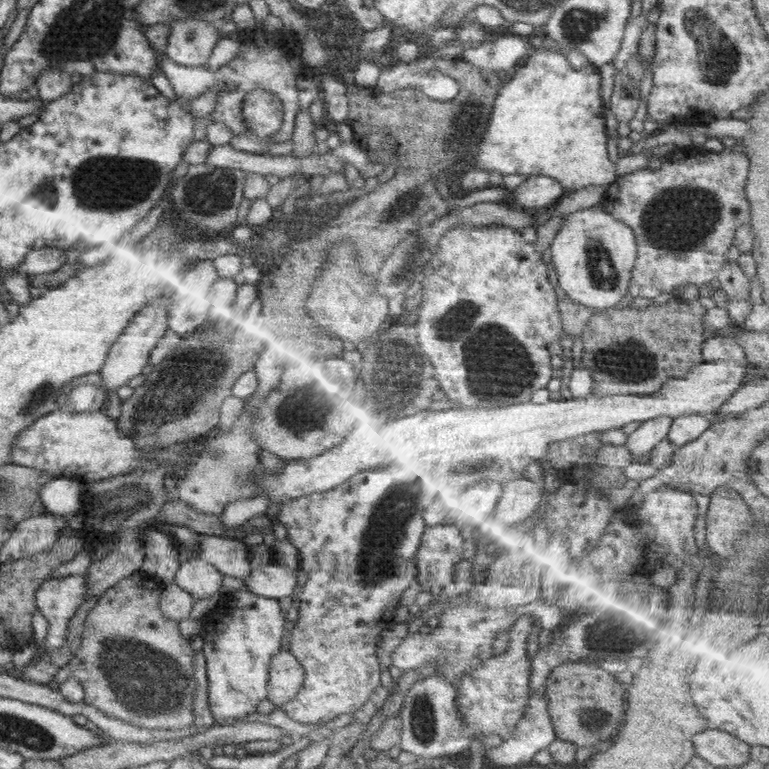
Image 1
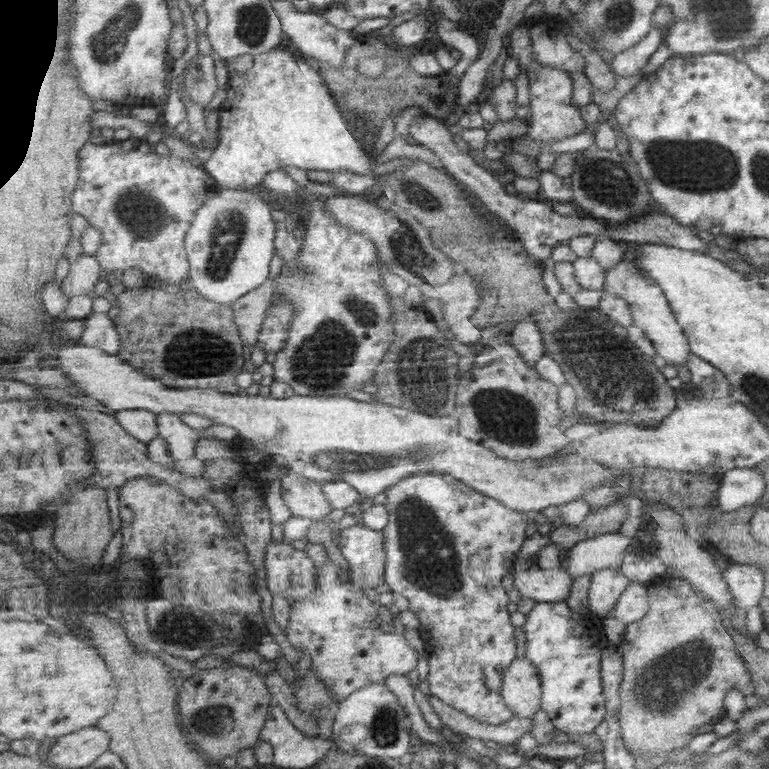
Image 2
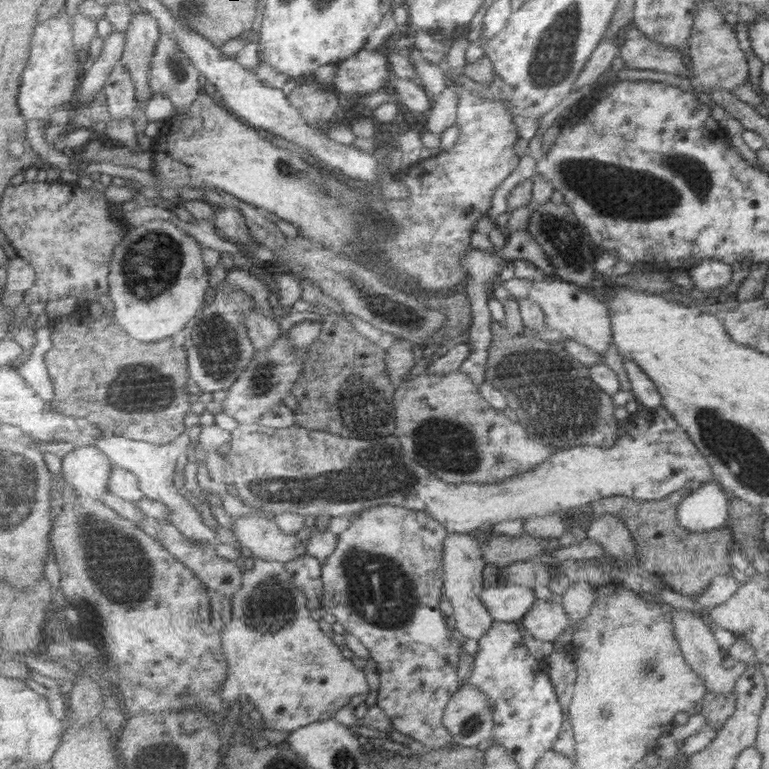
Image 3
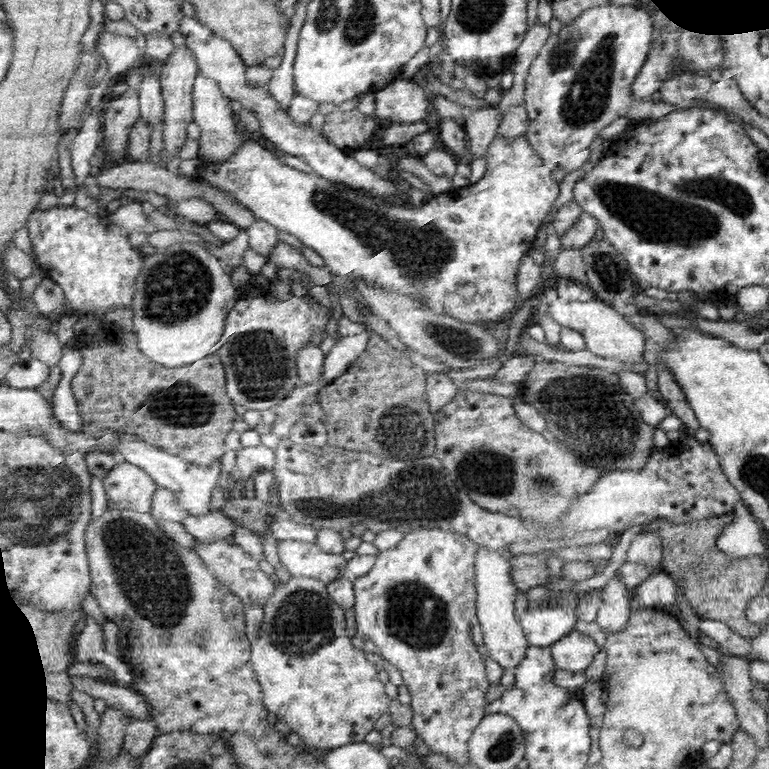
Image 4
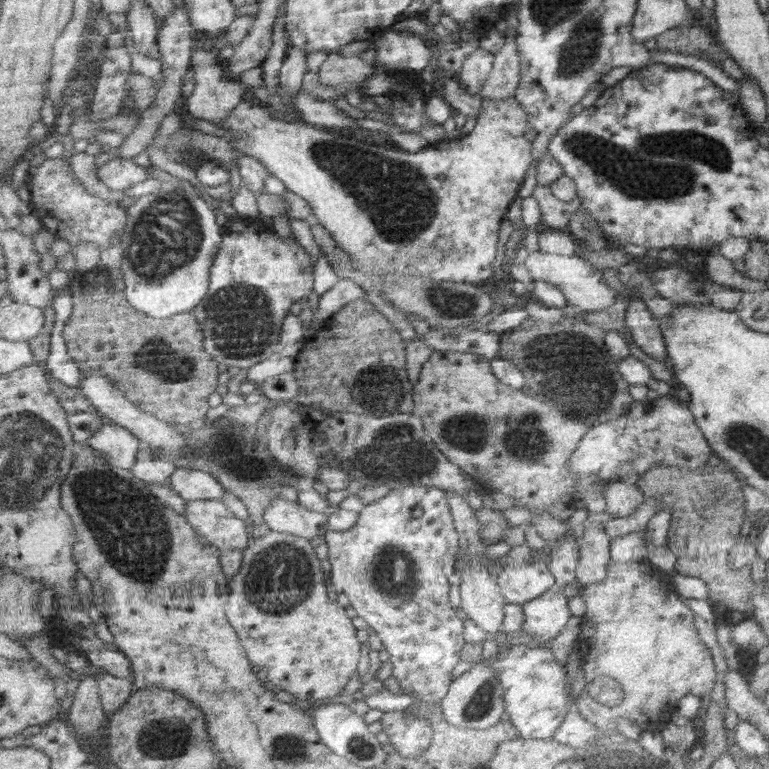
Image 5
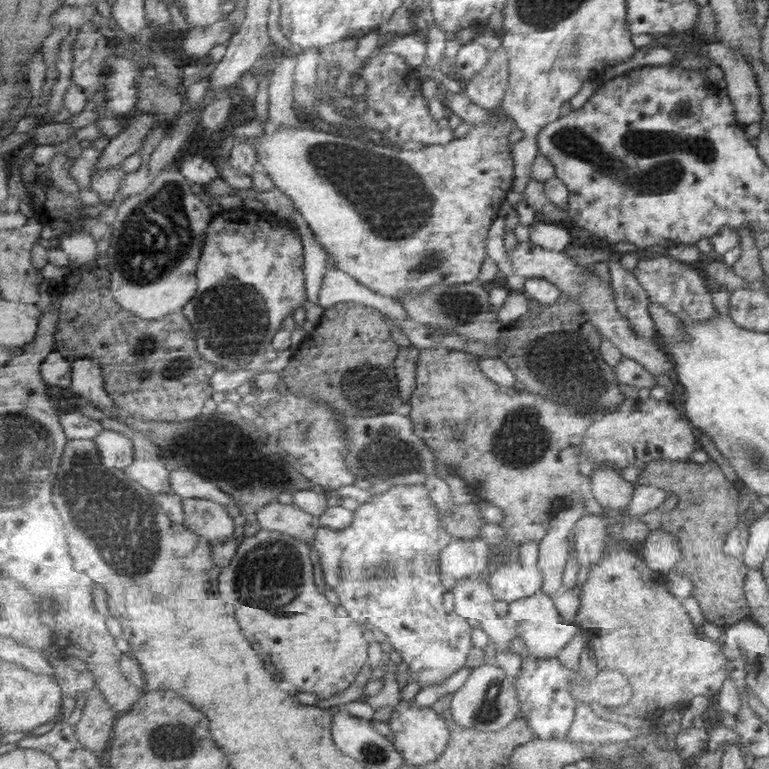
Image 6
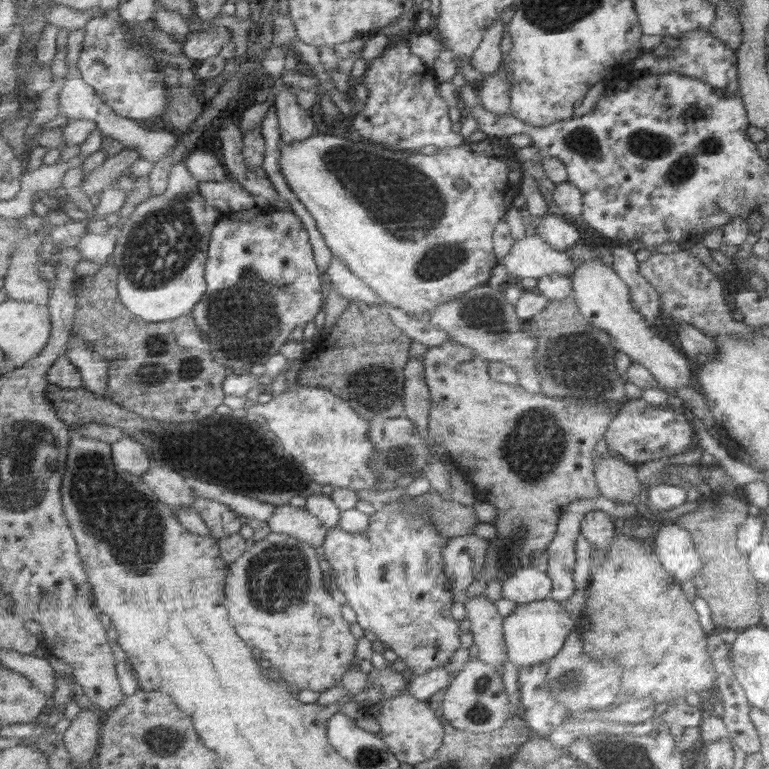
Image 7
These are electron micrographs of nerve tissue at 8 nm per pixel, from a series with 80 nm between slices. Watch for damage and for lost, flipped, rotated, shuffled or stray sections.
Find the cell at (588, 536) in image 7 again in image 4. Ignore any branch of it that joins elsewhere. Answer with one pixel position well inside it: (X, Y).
(611, 617)

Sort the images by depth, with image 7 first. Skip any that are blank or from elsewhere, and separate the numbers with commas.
7, 6, 5, 4, 3, 2, 1

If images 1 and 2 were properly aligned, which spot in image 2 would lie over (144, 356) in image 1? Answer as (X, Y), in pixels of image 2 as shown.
(655, 345)

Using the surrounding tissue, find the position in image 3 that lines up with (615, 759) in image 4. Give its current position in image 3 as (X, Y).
(585, 733)

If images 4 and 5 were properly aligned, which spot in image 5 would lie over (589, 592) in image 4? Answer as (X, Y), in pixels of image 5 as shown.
(567, 549)

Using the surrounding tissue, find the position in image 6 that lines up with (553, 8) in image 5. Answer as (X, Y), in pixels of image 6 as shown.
(544, 6)

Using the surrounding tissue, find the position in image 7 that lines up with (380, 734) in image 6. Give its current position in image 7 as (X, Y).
(371, 732)

